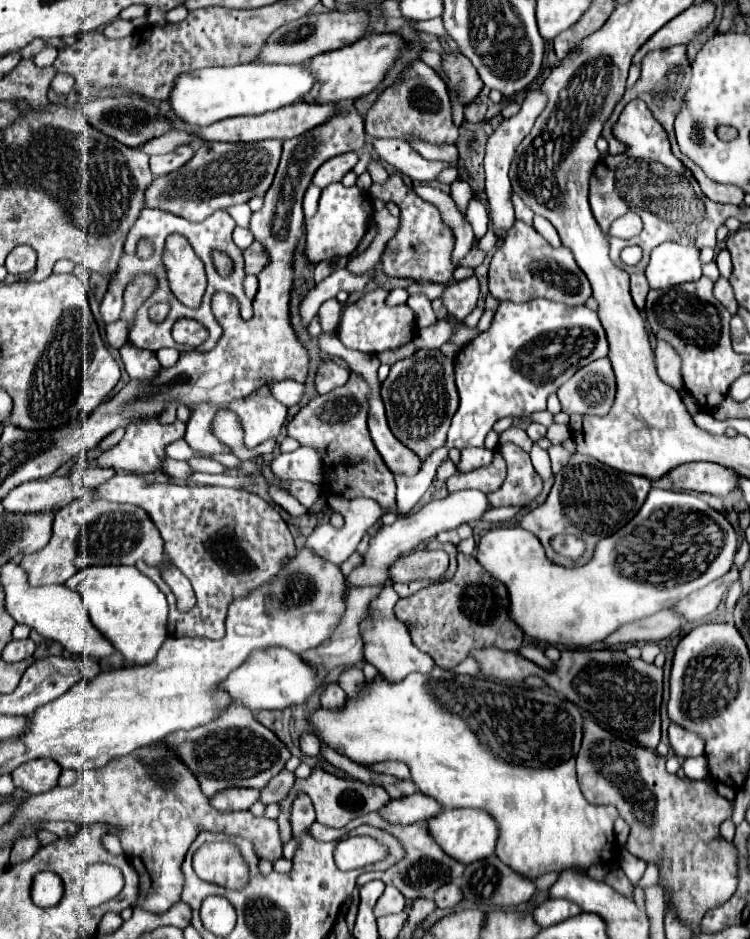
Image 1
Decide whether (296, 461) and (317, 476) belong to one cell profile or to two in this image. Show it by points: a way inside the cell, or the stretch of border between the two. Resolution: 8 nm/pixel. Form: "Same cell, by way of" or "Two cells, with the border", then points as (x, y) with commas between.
Same cell, by way of (304, 471)

